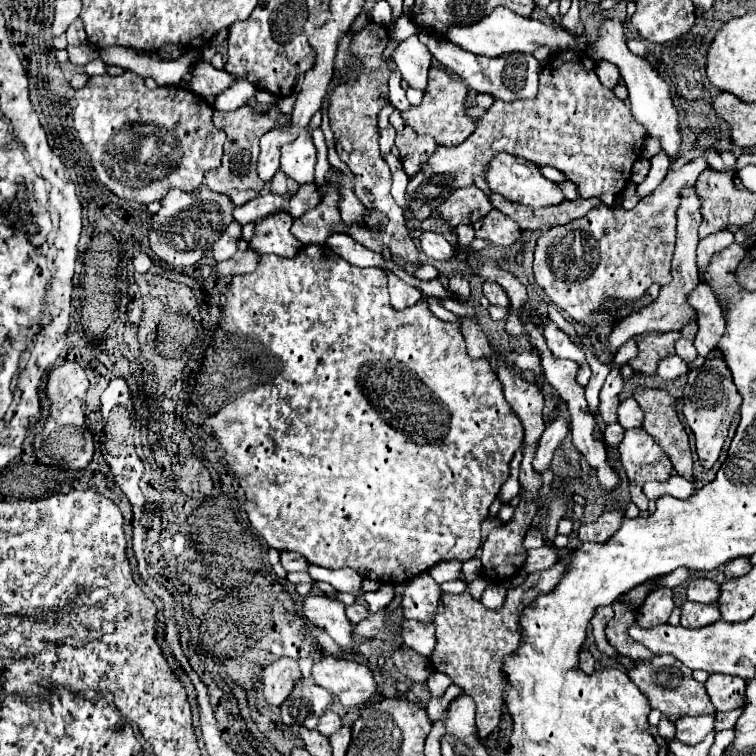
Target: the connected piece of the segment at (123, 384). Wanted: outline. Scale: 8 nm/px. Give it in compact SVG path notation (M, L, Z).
M116 378L108 384L108 388L102 392L102 406L132 406L132 396L130 396L130 388L128 382L122 378Z

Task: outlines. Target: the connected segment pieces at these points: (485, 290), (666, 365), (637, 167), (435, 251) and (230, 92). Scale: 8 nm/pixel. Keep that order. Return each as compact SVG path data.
M484 282L482 284L482 294L490 300L490 304L494 304L494 306L508 306L510 304L510 300L508 300L508 296L506 296L506 292L500 288L500 284L496 284L496 282Z
M668 356L664 360L660 360L658 368L656 368L656 376L664 378L664 380L674 380L682 374L686 374L688 368L686 368L686 362L680 358L680 356Z
M640 158L640 160L634 164L634 168L632 168L630 180L632 180L634 184L640 184L640 182L648 176L648 170L650 170L650 160L648 160L648 158Z
M422 232L418 236L418 244L420 244L420 250L434 258L434 260L442 260L442 262L450 262L454 256L456 256L456 250L452 244L446 242L446 238L442 234L436 234L436 232Z
M236 80L230 88L226 88L214 102L214 108L218 110L236 110L246 104L248 98L254 96L254 86L248 86L246 80Z

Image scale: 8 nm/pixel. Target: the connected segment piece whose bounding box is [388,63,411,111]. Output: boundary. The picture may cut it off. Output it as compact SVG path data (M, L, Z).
M391 63L389 65L390 78L389 78L389 94L388 99L392 106L399 111L406 111L410 108L410 103L406 98L406 91L401 87L401 74L396 65Z

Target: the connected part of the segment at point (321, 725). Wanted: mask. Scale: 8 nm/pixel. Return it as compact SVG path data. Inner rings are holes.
M326 708L326 710L322 712L322 716L318 718L318 726L316 726L316 730L318 730L320 734L324 734L324 736L330 736L330 734L338 732L340 726L342 726L340 716L338 716L334 710Z

